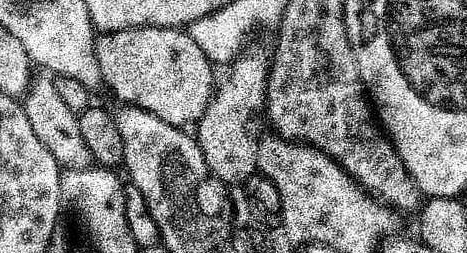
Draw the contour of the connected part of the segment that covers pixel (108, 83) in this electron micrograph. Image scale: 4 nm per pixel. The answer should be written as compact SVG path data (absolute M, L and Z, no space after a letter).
M141 27L102 34L97 37L96 54L105 87L110 88L123 105L136 106L144 111L152 112L165 123L173 126L188 128L198 123L206 114L216 94L216 83L214 84L216 70L213 63L204 51L197 47L190 34L180 28Z

